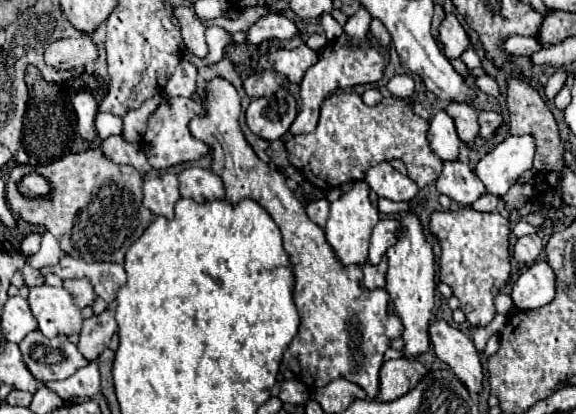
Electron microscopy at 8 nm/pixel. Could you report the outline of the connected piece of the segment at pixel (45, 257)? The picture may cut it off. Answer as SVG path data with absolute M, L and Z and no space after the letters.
M44 233L44 235L42 235L40 251L38 251L36 255L30 257L30 265L36 267L36 269L40 269L40 267L44 267L44 265L52 265L52 263L56 263L60 255L62 255L62 249L60 249L56 237L50 235L50 233Z

